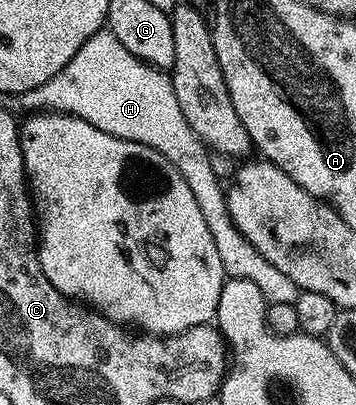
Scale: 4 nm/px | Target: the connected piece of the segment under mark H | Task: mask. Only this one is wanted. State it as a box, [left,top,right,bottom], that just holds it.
[16,27,300,304]

